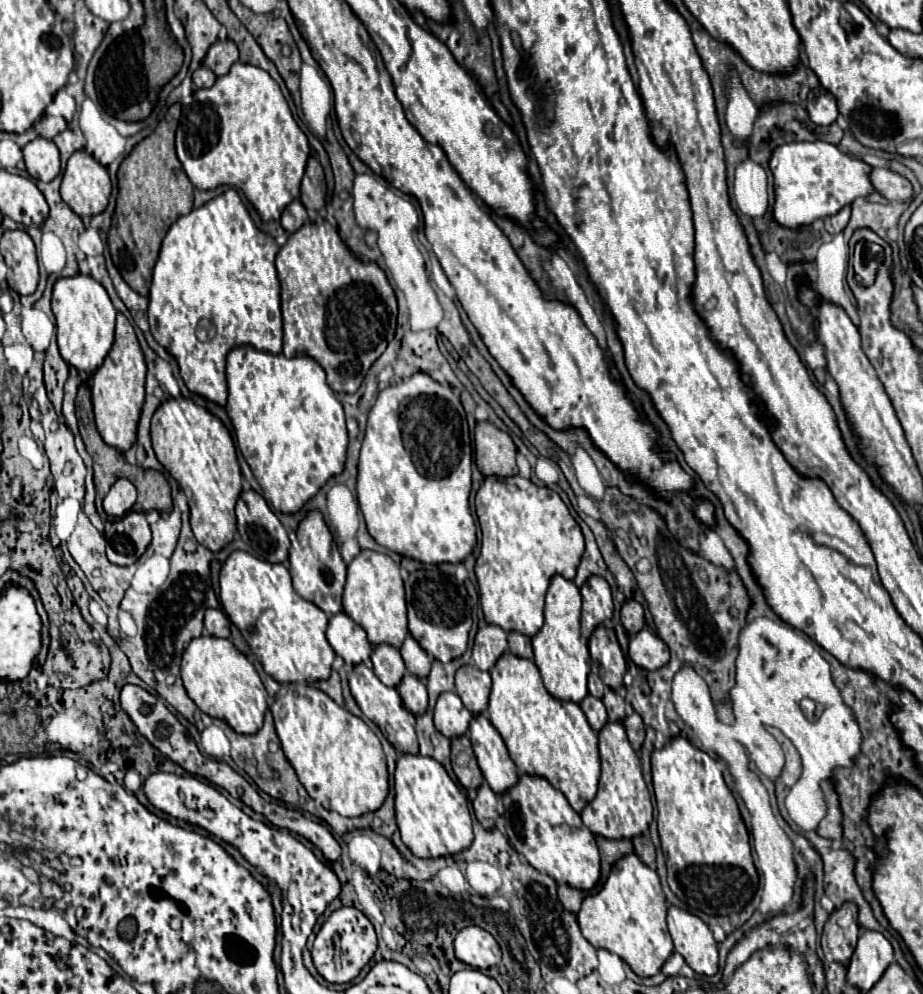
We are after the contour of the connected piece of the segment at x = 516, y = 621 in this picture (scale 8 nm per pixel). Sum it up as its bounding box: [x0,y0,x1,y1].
[476,475,584,637]

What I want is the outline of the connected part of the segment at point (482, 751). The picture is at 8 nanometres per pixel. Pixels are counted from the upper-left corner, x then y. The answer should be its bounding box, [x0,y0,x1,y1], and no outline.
[470,715,518,795]

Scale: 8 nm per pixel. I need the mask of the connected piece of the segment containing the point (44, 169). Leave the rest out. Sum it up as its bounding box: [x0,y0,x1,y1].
[24,139,60,181]

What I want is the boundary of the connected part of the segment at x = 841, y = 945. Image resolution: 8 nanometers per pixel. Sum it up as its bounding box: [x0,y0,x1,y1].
[820,903,860,965]

